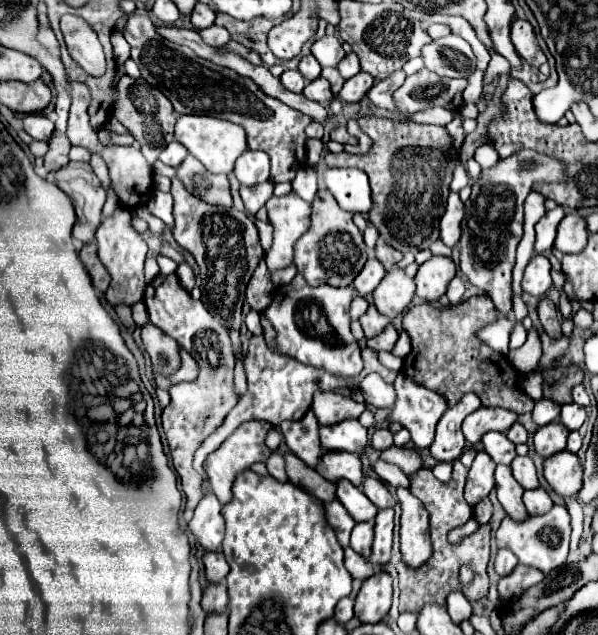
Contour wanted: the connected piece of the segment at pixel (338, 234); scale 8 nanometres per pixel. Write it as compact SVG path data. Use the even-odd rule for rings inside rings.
M319 189L311 205L313 205L311 227L295 243L297 271L305 275L311 287L323 283L333 287L347 287L359 275L359 269L363 269L367 261L367 247L363 243L363 235L353 223L353 213L343 211L327 189Z

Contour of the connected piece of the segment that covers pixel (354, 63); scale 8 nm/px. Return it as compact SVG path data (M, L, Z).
M349 53L349 55L345 55L343 57L343 61L339 63L339 73L345 77L345 79L351 79L353 75L357 75L359 71L361 71L361 67L359 67L359 59L357 59L357 55L355 53Z

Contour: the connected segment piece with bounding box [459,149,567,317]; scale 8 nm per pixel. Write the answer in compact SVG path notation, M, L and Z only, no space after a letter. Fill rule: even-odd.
M527 149L527 151L517 151L511 157L499 159L495 167L483 169L481 177L473 183L473 193L471 193L469 201L465 203L463 235L459 241L461 243L461 271L467 275L471 285L475 285L477 289L481 289L483 293L487 293L493 299L497 311L503 317L509 317L509 313L511 313L511 269L515 265L517 243L521 241L521 235L523 235L523 201L529 195L533 183L563 183L565 169L567 169L567 165L563 161L559 161L557 157ZM523 159L533 159L537 163L537 167L529 169L527 173L519 173L519 161L523 161Z

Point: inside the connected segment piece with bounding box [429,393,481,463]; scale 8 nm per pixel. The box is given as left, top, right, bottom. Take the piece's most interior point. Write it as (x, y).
(449, 443)

